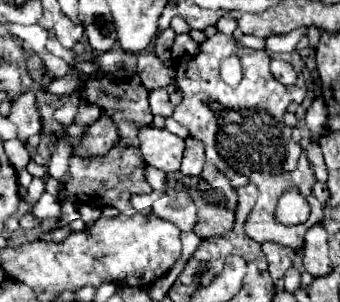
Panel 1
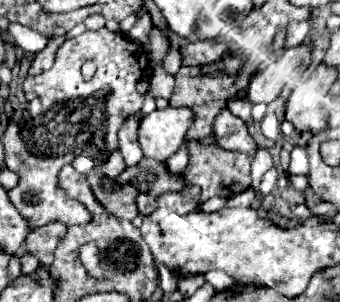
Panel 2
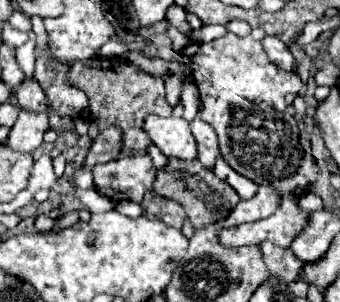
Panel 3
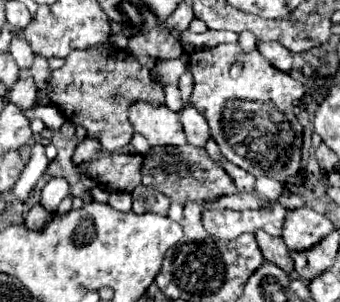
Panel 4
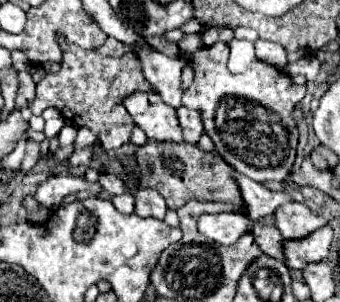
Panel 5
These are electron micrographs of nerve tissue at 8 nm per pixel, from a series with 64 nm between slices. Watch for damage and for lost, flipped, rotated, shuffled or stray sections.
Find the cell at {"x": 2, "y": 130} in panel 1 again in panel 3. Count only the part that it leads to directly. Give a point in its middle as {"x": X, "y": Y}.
{"x": 7, "y": 115}

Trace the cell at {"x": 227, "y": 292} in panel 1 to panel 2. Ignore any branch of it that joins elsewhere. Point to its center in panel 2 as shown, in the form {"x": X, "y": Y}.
{"x": 88, "y": 252}

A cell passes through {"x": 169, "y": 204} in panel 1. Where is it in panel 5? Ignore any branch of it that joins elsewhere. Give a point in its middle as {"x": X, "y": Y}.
{"x": 148, "y": 203}

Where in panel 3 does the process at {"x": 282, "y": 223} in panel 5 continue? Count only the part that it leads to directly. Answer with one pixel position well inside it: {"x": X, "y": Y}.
{"x": 316, "y": 239}

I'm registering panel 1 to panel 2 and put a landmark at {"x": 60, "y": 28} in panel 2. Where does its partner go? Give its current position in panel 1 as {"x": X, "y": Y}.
{"x": 259, "y": 31}

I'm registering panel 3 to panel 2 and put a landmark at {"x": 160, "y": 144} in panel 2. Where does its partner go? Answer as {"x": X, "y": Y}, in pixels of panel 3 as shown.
{"x": 181, "y": 155}

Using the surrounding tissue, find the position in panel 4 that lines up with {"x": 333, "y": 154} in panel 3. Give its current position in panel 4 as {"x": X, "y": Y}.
{"x": 339, "y": 161}

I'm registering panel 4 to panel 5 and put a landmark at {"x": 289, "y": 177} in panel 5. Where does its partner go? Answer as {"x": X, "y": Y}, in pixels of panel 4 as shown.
{"x": 291, "y": 178}

